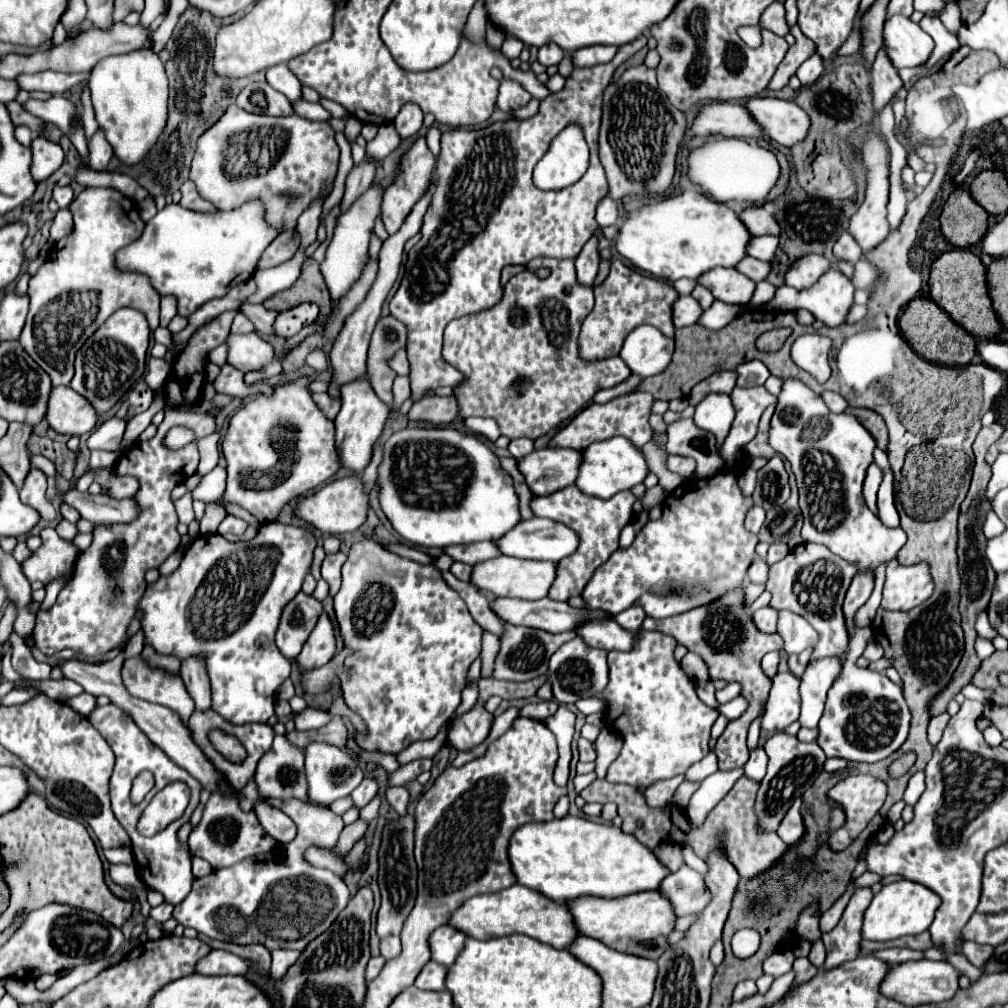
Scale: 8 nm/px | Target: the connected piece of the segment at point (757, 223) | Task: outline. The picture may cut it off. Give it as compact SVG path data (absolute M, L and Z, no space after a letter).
M746 207L738 213L738 219L750 231L750 235L778 235L778 223L764 207Z

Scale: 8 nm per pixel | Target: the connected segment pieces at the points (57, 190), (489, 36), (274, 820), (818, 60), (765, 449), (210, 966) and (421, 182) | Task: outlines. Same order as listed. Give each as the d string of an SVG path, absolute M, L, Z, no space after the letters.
M56 185L56 187L54 187L54 191L52 191L52 197L54 197L54 201L58 203L58 207L60 207L60 209L64 209L64 207L68 207L68 205L72 203L74 193L72 193L72 187L70 187L70 185L66 185L66 187Z
M487 21L486 42L491 48L500 49L506 38L507 36L502 30L494 27L490 21Z
M258 801L254 805L254 811L258 815L258 821L262 823L262 827L266 829L266 833L270 833L280 845L290 843L296 837L296 827L294 823L290 823L290 817L284 815L282 811L266 805L264 801Z
M814 53L810 59L806 59L800 65L800 69L796 71L796 77L802 81L802 85L810 85L822 75L822 71L824 71L824 59L818 53Z
M776 404L770 405L762 414L759 421L759 431L748 445L745 446L745 452L752 458L754 457L774 457L776 451L768 443L768 432L770 421L774 414Z
M210 951L210 955L196 963L194 971L200 975L246 975L250 971L250 961L238 959L228 951Z
M424 137L418 139L412 149L402 159L402 171L396 177L394 185L390 185L384 193L382 203L382 221L388 235L394 235L404 223L410 207L418 201L418 195L426 191L426 183L430 183L430 175L434 169L434 157L424 143Z

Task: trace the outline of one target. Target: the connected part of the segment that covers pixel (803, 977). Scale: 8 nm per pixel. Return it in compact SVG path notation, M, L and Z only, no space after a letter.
M802 957L802 959L796 959L793 964L793 970L796 971L796 979L794 979L794 983L792 983L792 987L796 987L796 985L800 985L800 983L806 983L806 981L810 981L814 975L816 975L816 967L806 959L806 957Z

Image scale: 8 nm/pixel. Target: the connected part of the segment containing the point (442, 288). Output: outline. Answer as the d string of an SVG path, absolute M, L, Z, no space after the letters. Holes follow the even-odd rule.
M640 35L636 41L618 47L618 53L610 63L594 67L574 67L574 71L566 79L564 89L558 93L550 93L540 103L540 111L526 121L508 119L494 123L486 129L448 129L442 133L442 159L438 161L438 191L434 191L434 203L430 203L430 211L426 213L420 231L422 239L416 247L408 251L404 279L390 301L390 315L402 321L408 329L406 351L410 361L410 387L414 401L422 399L426 389L436 389L442 385L456 387L462 383L458 381L460 373L450 369L450 365L442 359L442 331L452 319L476 311L486 311L500 303L504 293L500 283L502 267L510 263L526 265L528 261L540 255L574 259L582 251L586 241L592 237L592 233L598 229L598 223L594 219L596 205L604 197L608 197L608 181L604 175L604 167L598 159L602 91L612 81L616 67L622 65L636 51L640 51L646 45L646 41L648 37ZM572 123L580 125L584 137L588 139L588 171L572 187L560 191L542 191L532 183L532 171L548 151L552 139Z

